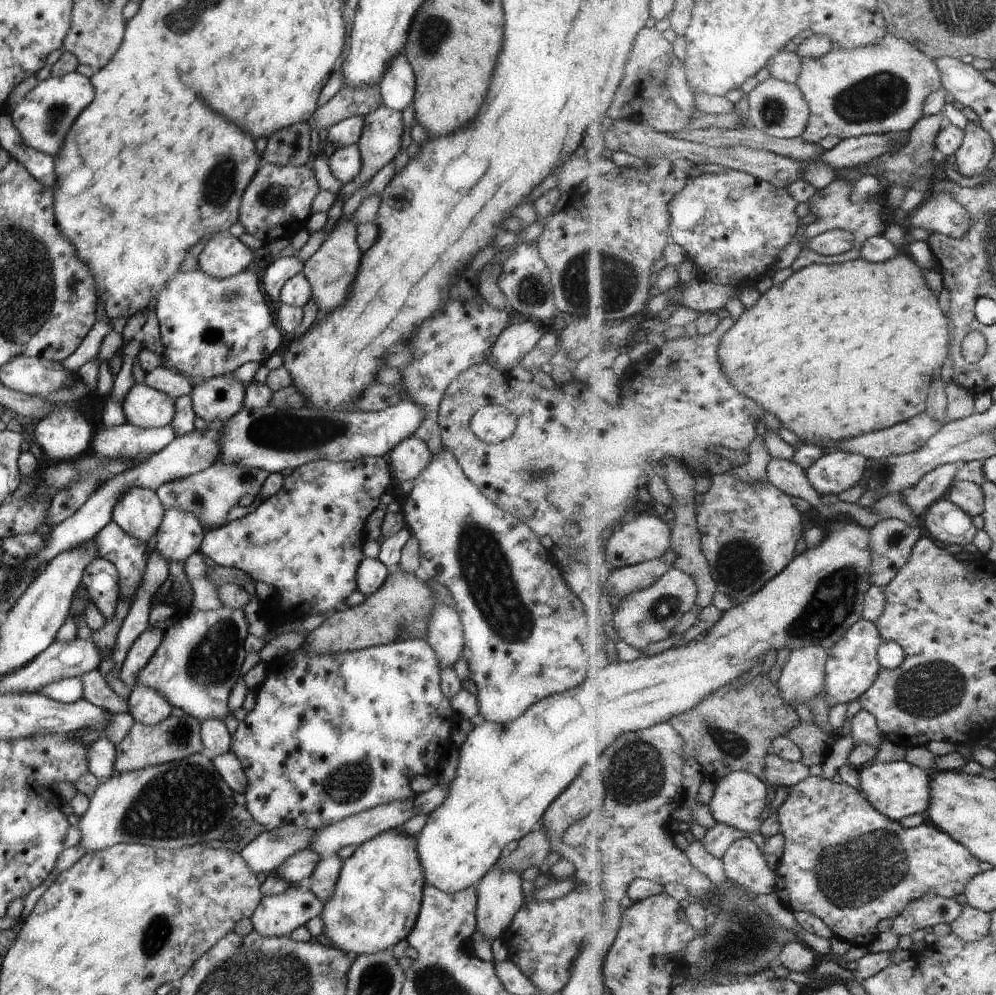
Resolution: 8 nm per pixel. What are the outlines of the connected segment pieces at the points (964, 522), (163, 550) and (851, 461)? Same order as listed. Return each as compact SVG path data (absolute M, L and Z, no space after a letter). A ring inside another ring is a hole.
M946 497L936 500L923 514L924 526L939 544L971 544L977 536L977 526L958 504Z
M177 507L164 509L164 515L156 528L154 549L166 558L168 564L174 560L185 560L189 554L198 551L202 541L203 527L192 512L181 510Z
M830 450L806 472L818 493L825 498L835 499L837 494L861 483L868 466L869 460L863 455Z

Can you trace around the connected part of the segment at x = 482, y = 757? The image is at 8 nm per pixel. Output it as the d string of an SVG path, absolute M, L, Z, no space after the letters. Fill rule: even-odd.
M851 517L827 522L826 527L828 529L821 544L812 549L807 548L805 552L794 557L792 562L788 564L788 567L780 575L770 580L756 595L722 613L721 618L713 626L710 625L709 629L704 634L701 634L701 636L697 636L684 645L671 647L655 655L627 655L621 660L608 662L603 671L599 668L588 670L585 678L577 686L567 689L563 693L544 696L541 700L534 702L529 708L526 708L525 712L522 712L517 718L509 722L499 724L484 720L481 724L474 726L459 748L455 776L449 784L447 796L445 796L437 808L434 808L427 815L427 822L415 836L416 853L422 868L425 884L434 886L446 893L454 893L477 884L478 880L492 868L492 864L498 859L499 852L503 850L503 846L510 842L518 841L522 836L525 836L525 834L535 828L547 806L569 786L569 783L579 774L581 767L587 764L587 762L592 762L593 759L603 759L607 748L623 733L648 729L653 725L667 722L674 716L689 712L715 691L730 685L742 675L748 674L757 664L768 665L776 652L783 650L783 648L787 648L791 652L813 646L820 646L827 650L827 652L835 648L837 643L840 643L841 639L848 634L851 627L864 618L865 597L867 591L873 586L870 580L870 568L872 567L873 558L872 544L870 543L871 529L865 528L864 525Z

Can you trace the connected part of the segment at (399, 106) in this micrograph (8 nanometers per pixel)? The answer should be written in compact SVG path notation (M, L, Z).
M402 50L390 60L378 87L383 107L401 112L412 102L414 74Z

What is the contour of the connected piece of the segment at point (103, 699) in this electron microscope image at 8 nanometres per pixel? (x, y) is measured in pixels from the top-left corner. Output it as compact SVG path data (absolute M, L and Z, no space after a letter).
M91 669L80 675L82 682L81 696L93 706L112 713L128 713L128 702L118 697L97 669Z

